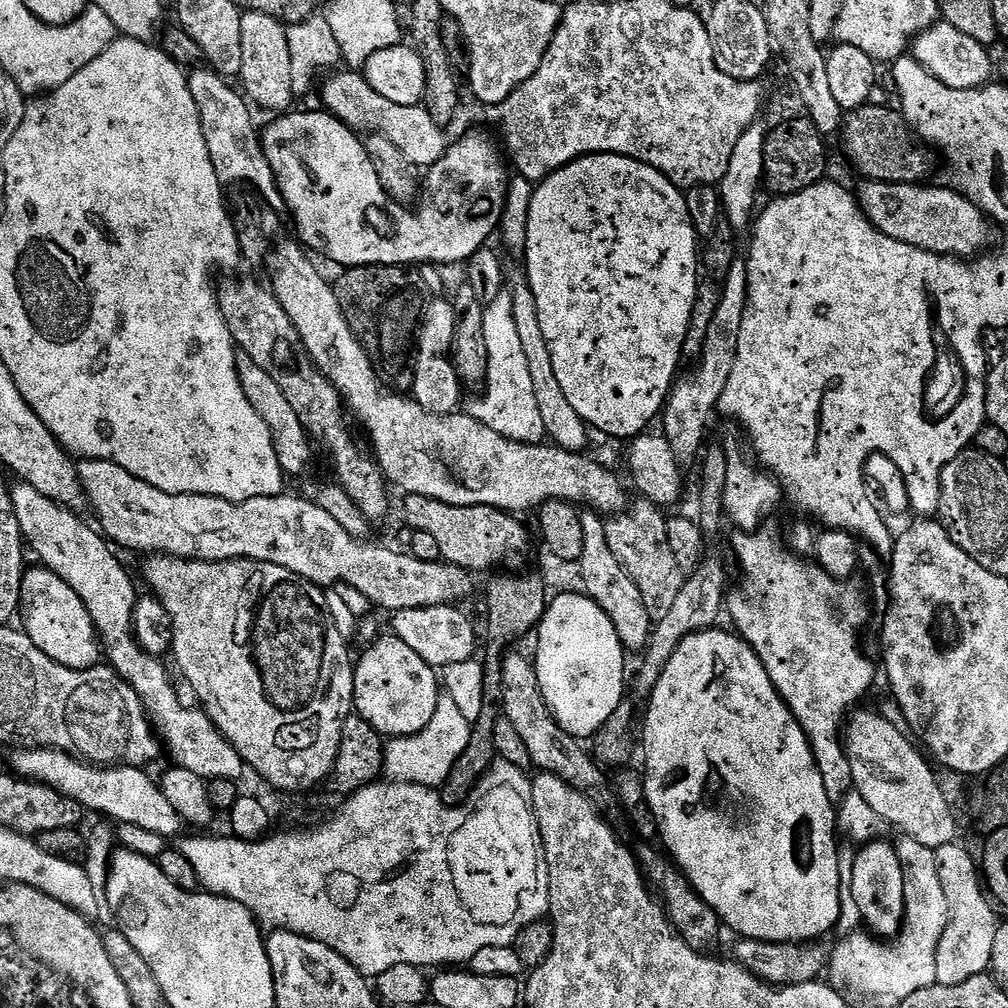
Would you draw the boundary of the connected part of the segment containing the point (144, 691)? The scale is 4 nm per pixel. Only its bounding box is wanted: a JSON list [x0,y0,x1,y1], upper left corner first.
[10,482,246,781]

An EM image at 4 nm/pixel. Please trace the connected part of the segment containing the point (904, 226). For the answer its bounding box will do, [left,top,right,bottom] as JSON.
[858,180,989,258]

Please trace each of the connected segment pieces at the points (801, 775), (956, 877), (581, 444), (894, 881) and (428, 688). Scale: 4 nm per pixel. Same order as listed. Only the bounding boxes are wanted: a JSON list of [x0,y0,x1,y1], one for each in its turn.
[[642,630,842,944],[936,842,998,986],[510,275,589,453],[851,838,904,938],[354,634,442,738]]

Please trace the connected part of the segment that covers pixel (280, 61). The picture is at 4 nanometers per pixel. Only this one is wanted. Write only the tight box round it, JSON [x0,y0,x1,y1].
[238,11,297,114]

